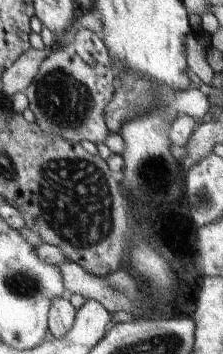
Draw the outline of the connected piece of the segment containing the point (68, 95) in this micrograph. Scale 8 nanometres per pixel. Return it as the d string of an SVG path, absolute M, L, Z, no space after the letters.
M77 23L75 25L78 29L75 38L60 50L49 53L24 93L29 99L29 109L35 115L34 123L49 140L61 136L69 144L87 140L105 144L111 132L103 120L103 113L116 90L115 70L102 37Z

